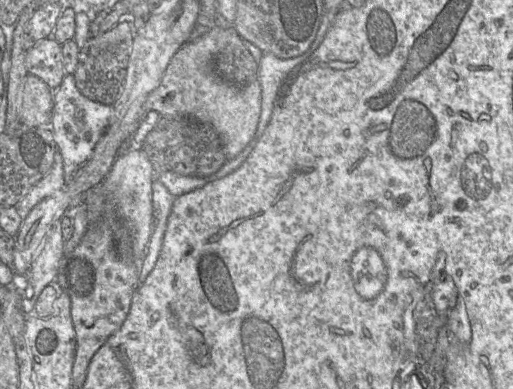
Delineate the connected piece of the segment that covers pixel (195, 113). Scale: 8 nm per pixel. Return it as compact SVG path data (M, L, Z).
M220 26L208 27L209 31L197 38L190 38L171 59L160 85L152 91L143 105L143 116L151 110L167 118L192 118L211 125L218 133L226 160L236 158L250 143L257 130L261 114L261 86L254 80L248 86L235 87L225 82L215 69L215 58L230 40L230 33Z

